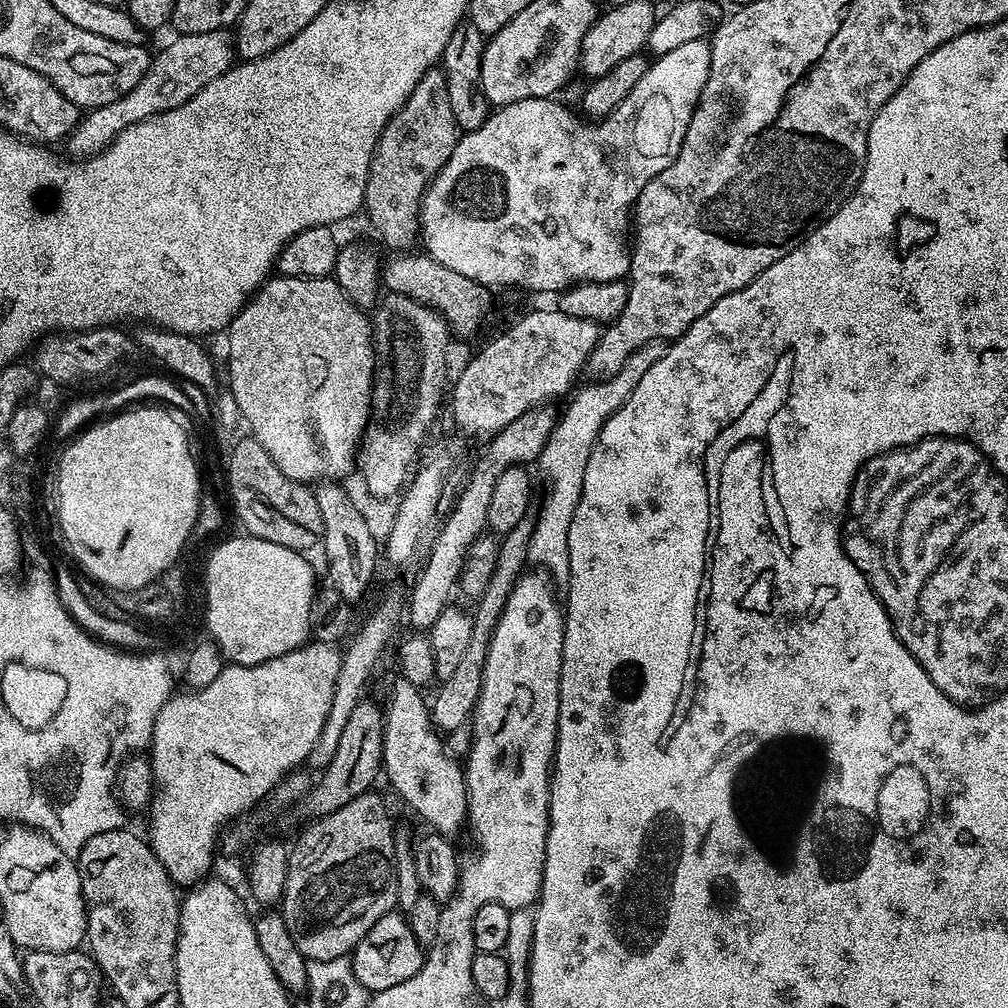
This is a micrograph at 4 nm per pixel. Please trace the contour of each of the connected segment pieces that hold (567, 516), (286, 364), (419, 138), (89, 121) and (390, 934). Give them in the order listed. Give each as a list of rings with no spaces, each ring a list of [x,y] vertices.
[[[657,342],[642,346],[630,358],[626,358],[626,366],[618,370],[618,374],[605,376],[595,382],[588,382],[585,388],[577,387],[571,393],[572,401],[559,413],[554,430],[540,454],[538,467],[548,475],[552,483],[552,492],[544,496],[544,505],[540,508],[540,516],[535,517],[535,528],[530,538],[528,560],[539,566],[552,577],[553,581],[564,582],[570,576],[570,522],[574,522],[574,510],[582,498],[582,482],[586,478],[586,462],[590,458],[590,450],[606,422],[630,398],[634,386],[646,375],[646,370],[662,358],[665,345]]]
[[[273,275],[265,280],[260,291],[252,297],[251,301],[244,305],[244,308],[238,315],[232,319],[230,327],[227,329],[226,337],[228,336],[228,380],[232,383],[230,394],[238,402],[238,410],[240,411],[243,423],[248,423],[251,439],[262,442],[262,450],[266,450],[266,454],[270,454],[273,463],[278,466],[278,470],[282,470],[282,474],[286,474],[286,478],[297,480],[300,484],[309,486],[319,485],[321,482],[344,482],[348,475],[353,475],[354,469],[358,464],[358,449],[360,441],[364,434],[364,428],[368,425],[368,417],[372,414],[372,385],[374,383],[374,373],[376,371],[376,350],[372,346],[372,321],[369,313],[365,309],[357,306],[353,300],[348,299],[348,295],[336,285],[335,279],[332,278],[313,278],[310,276],[281,276]]]
[[[443,67],[426,70],[418,78],[418,86],[406,98],[399,110],[382,130],[379,142],[370,162],[370,174],[366,182],[363,211],[384,239],[388,250],[404,254],[417,247],[420,234],[420,204],[424,191],[432,185],[432,179],[446,166],[458,139],[454,109],[450,106],[450,90],[446,90],[446,74]]]
[[[219,28],[206,34],[177,35],[160,53],[152,56],[152,65],[146,70],[142,82],[130,90],[122,98],[110,102],[106,106],[91,109],[76,125],[72,135],[67,137],[66,145],[73,157],[92,156],[108,147],[108,143],[126,126],[134,126],[154,114],[162,114],[166,110],[174,110],[174,106],[182,106],[198,90],[202,90],[214,78],[226,74],[226,70],[237,63],[238,53],[236,41],[231,31]]]
[[[399,911],[388,912],[360,939],[350,953],[354,978],[362,982],[369,993],[390,990],[390,986],[398,986],[398,982],[406,982],[418,974],[424,964],[425,949],[414,938],[407,919]]]

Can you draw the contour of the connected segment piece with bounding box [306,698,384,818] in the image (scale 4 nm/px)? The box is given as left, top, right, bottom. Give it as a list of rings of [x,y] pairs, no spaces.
[[[368,698],[361,699],[359,704],[350,710],[350,719],[342,730],[342,738],[338,742],[338,750],[327,768],[319,773],[320,781],[306,797],[306,805],[313,812],[313,817],[329,816],[346,802],[358,798],[358,794],[369,791],[372,784],[382,772],[384,762],[384,713],[381,705],[371,704]]]

